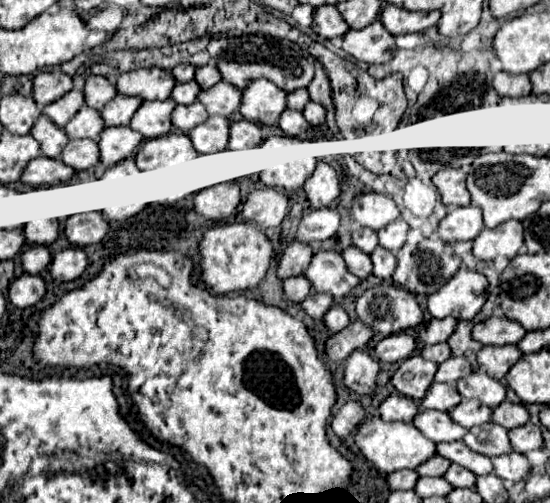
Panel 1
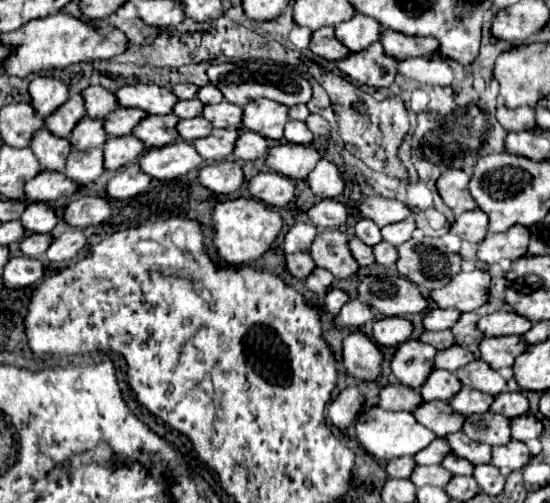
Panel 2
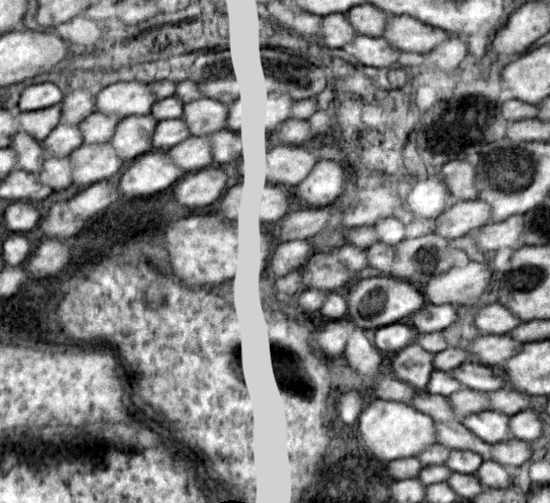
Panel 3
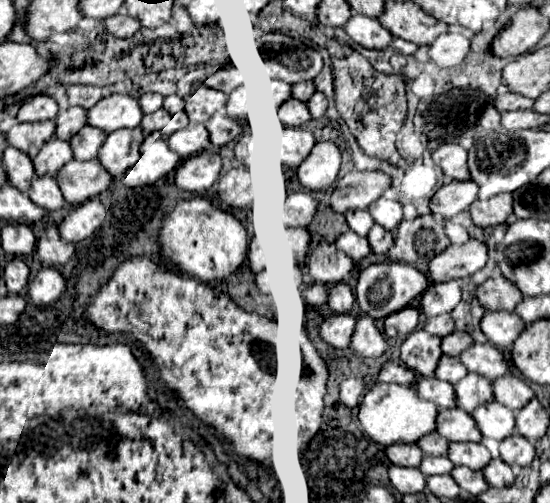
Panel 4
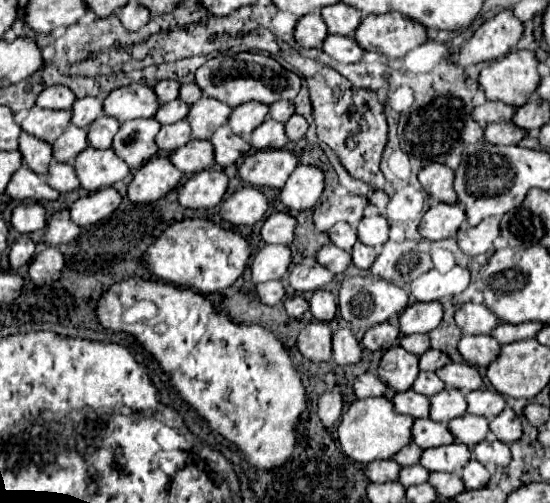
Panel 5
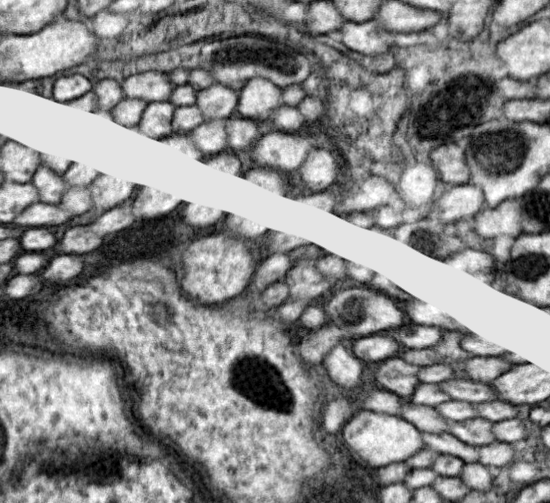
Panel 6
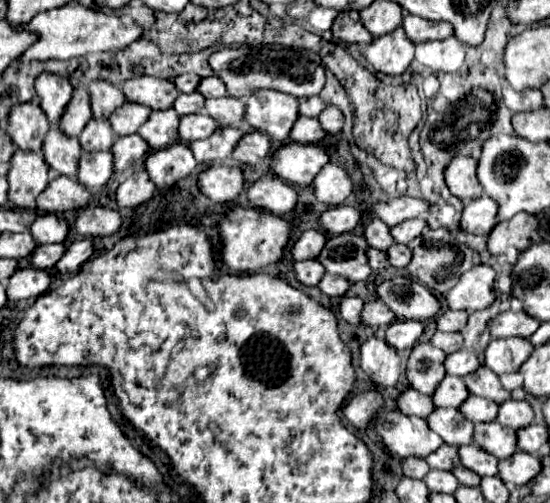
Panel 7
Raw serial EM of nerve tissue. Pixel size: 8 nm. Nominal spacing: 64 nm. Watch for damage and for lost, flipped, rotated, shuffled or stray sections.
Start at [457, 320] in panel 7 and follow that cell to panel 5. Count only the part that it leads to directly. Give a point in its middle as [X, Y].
[421, 317]

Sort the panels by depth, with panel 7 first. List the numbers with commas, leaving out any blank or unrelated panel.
7, 2, 1, 6, 3, 4, 5

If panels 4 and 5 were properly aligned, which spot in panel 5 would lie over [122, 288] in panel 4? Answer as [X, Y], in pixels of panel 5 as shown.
[117, 291]

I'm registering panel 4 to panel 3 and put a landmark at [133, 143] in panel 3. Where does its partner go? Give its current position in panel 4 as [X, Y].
[126, 154]

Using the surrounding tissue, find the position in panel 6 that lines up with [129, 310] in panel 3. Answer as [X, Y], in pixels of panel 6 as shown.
[136, 322]

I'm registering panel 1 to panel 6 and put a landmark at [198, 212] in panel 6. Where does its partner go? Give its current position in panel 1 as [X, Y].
[206, 204]

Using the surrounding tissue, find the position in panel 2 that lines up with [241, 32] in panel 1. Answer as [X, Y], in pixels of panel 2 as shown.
[237, 60]

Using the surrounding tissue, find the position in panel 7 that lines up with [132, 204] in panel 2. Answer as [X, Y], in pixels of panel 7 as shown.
[132, 216]

